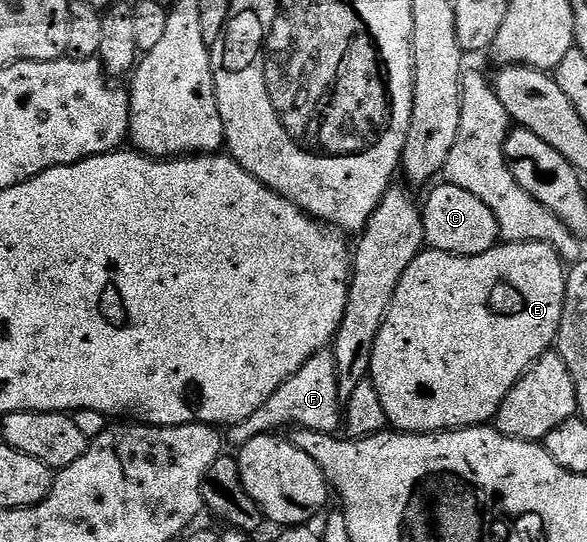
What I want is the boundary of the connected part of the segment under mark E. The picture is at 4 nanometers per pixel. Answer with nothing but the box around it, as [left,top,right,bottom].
[369,242,567,434]

